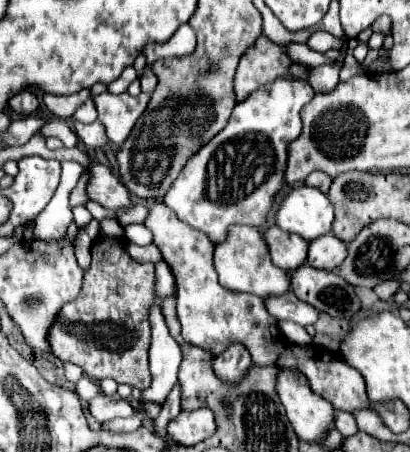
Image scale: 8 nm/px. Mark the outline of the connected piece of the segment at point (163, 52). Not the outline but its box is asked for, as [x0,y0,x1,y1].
[143,24,195,64]

